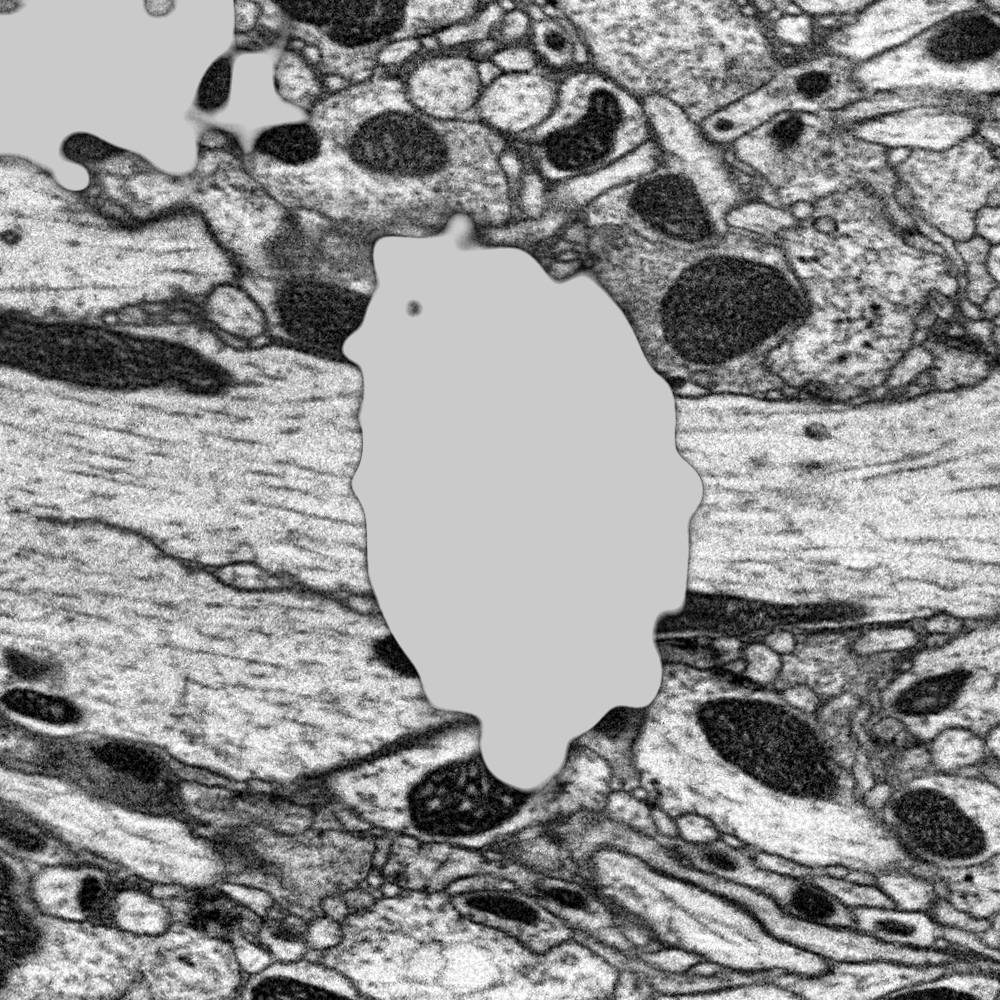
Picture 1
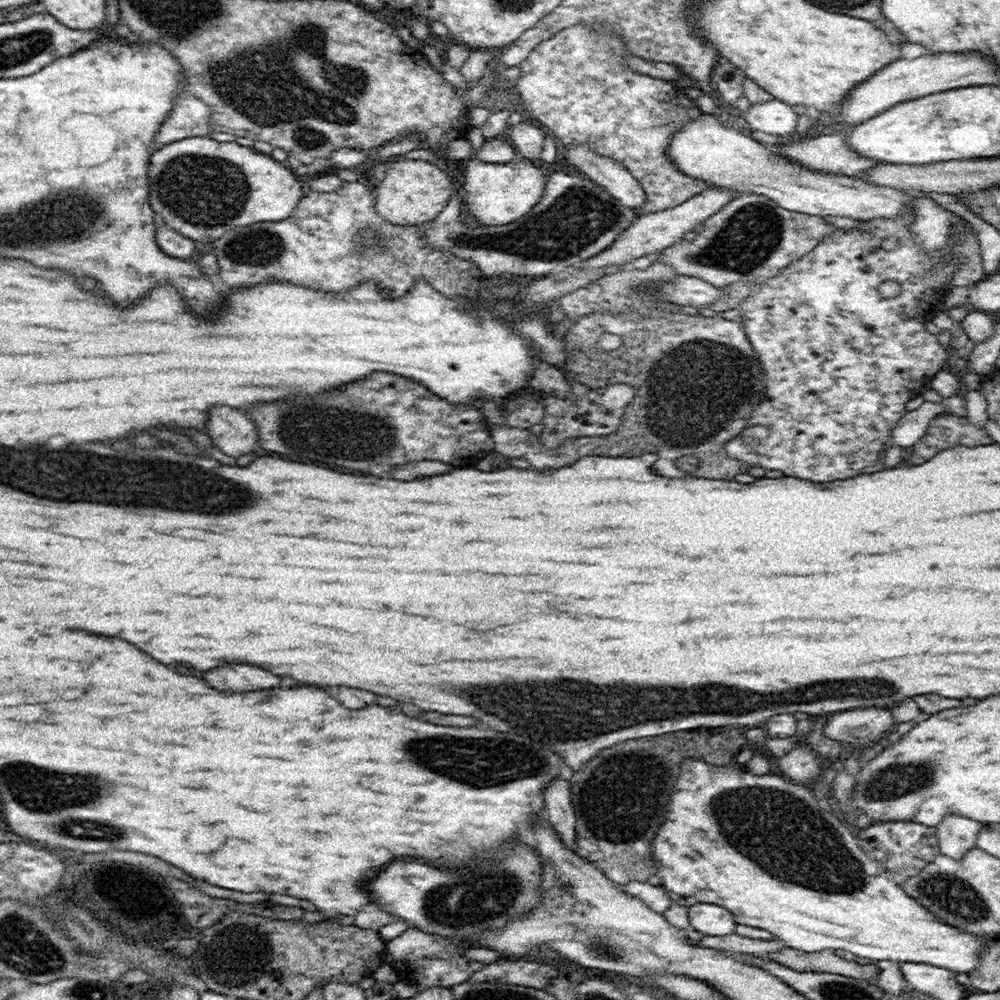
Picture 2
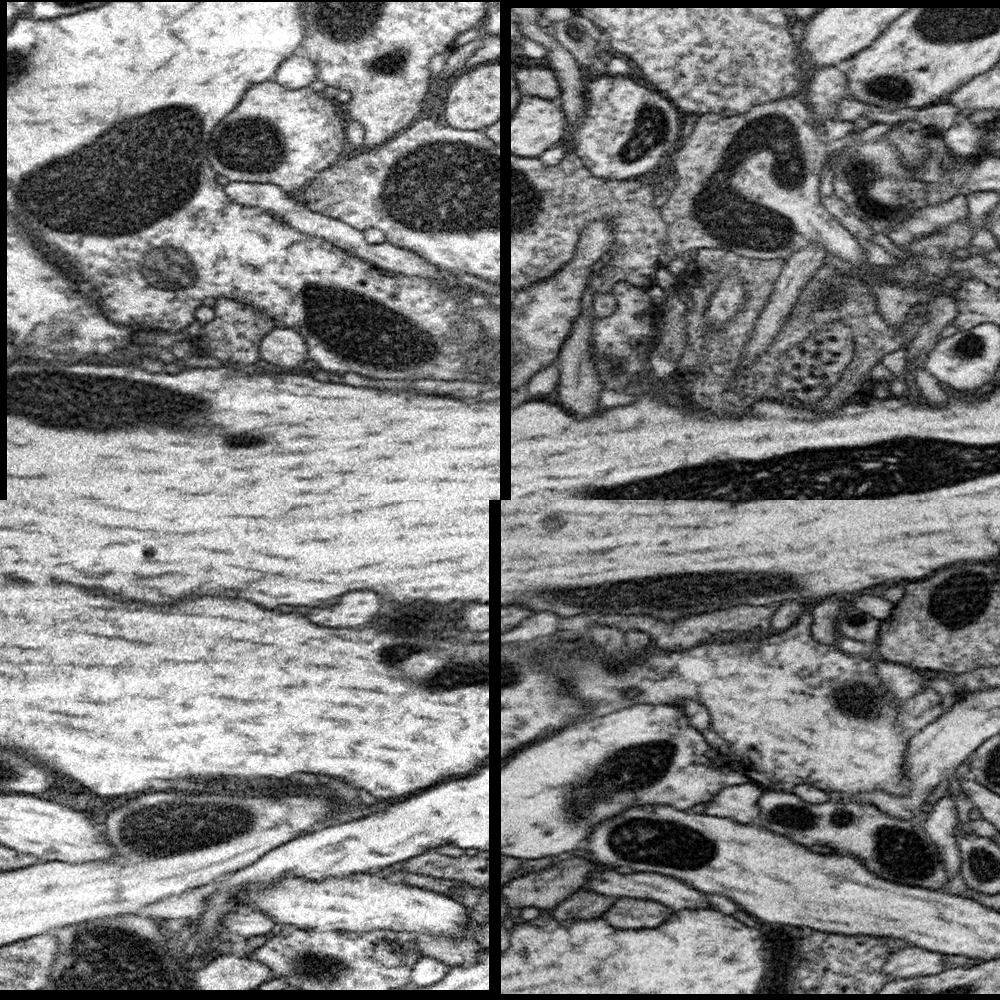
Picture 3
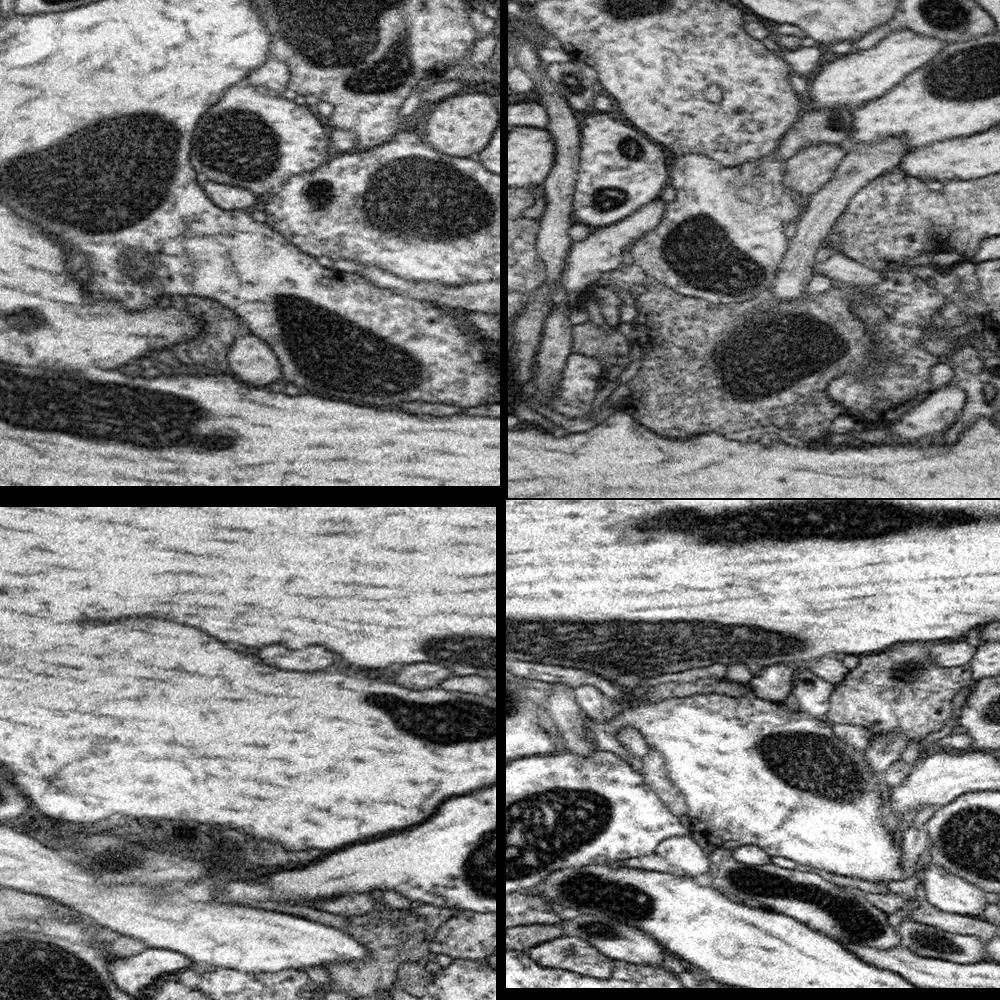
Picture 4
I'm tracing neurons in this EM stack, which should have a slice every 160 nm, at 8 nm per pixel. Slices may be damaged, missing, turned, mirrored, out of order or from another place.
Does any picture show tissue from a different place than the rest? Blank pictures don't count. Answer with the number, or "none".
none

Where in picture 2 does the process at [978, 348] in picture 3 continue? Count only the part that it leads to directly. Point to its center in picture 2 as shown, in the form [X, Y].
[914, 425]

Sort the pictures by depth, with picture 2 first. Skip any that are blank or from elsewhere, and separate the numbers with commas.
2, 1, 4, 3

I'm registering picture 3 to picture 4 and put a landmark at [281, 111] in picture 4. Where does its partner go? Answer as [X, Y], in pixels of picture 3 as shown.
[297, 101]

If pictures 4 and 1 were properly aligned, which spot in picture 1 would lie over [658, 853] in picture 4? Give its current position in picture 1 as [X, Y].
[598, 817]

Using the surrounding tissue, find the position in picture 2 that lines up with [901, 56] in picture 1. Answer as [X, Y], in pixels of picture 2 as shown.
[871, 135]

